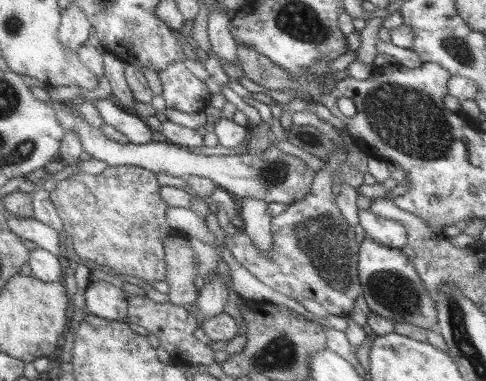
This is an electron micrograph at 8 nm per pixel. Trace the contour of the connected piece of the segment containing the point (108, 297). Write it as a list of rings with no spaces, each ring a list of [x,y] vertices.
[[[103,280],[89,282],[85,293],[90,313],[103,319],[126,322],[129,299],[122,286]]]

